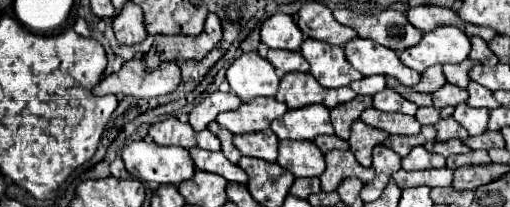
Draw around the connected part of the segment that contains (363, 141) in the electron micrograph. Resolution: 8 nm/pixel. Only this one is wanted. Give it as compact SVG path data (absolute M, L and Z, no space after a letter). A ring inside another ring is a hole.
M357 119L351 127L351 137L349 141L349 149L353 151L355 159L363 165L363 167L371 167L371 151L375 145L381 145L385 139L389 137L389 133L379 131L367 123L363 123L361 119Z

